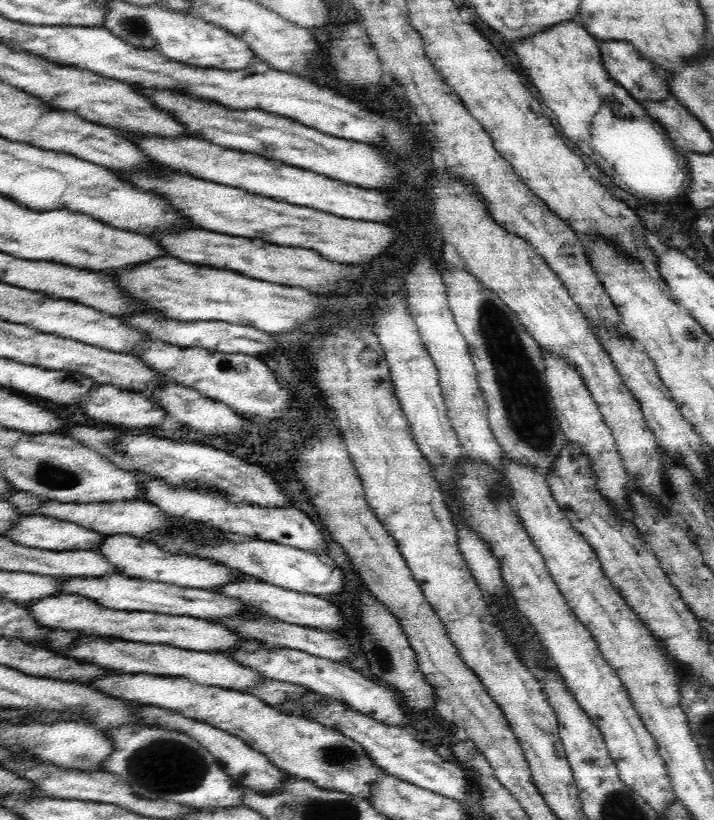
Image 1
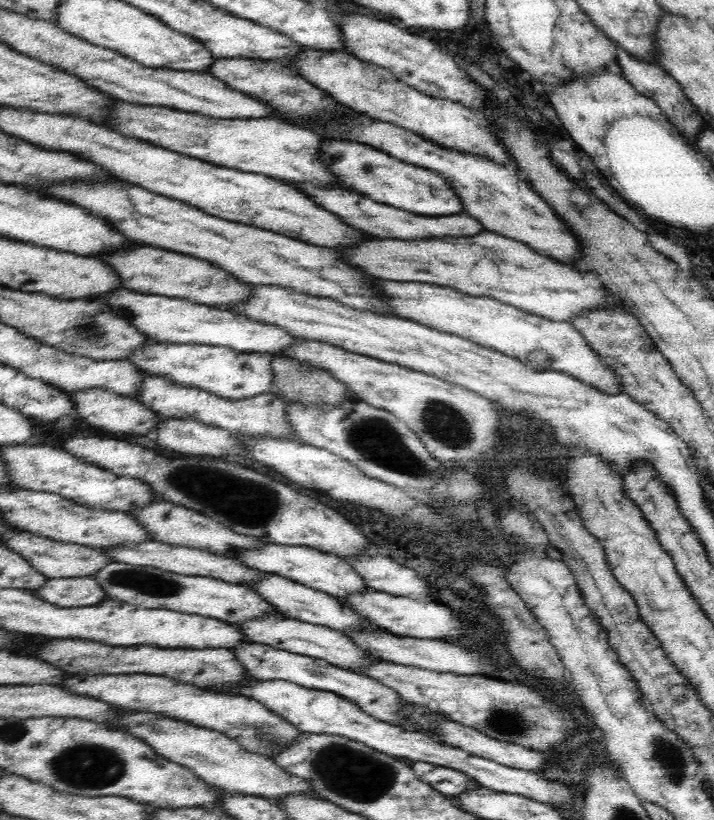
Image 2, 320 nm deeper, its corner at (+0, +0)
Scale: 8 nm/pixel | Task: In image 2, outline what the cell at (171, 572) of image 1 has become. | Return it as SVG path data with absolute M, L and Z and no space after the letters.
M268 575L258 585L249 586L254 588L262 599L274 604L278 613L286 615L290 619L300 620L306 624L328 627L336 632L350 636L352 633L371 633L372 631L384 631L372 621L364 619L360 613L354 611L352 604L342 598L335 598L318 592L306 585L298 584L280 575Z

